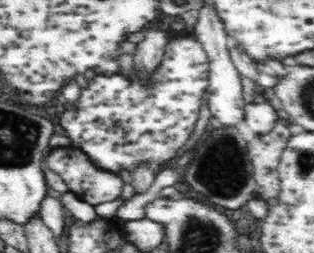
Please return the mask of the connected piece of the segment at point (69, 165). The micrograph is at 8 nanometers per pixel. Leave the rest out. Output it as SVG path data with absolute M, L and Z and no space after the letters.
M49 146L44 155L43 168L56 173L79 199L88 202L92 207L112 202L118 199L122 192L122 178L118 178L114 172L96 168L79 148Z

